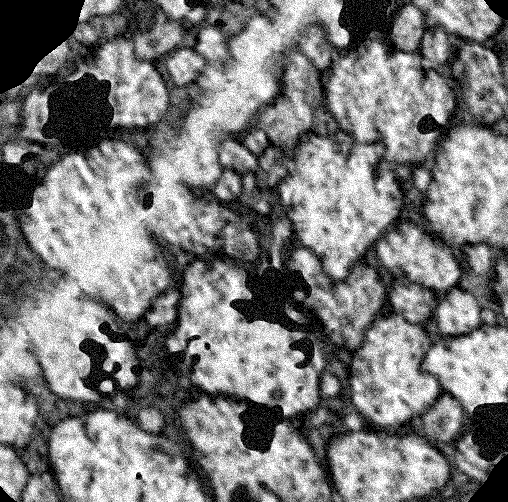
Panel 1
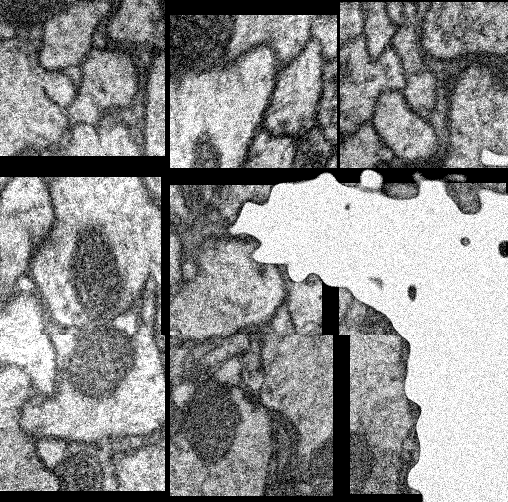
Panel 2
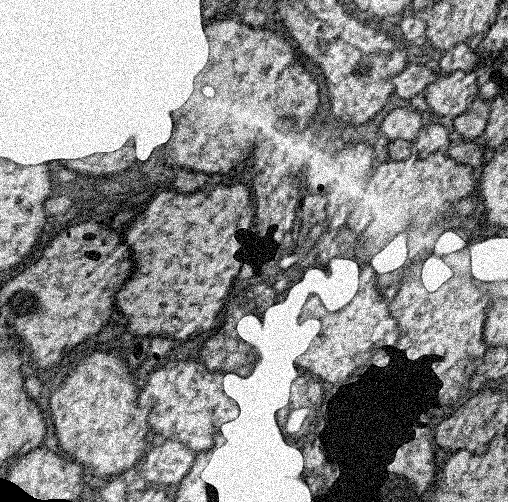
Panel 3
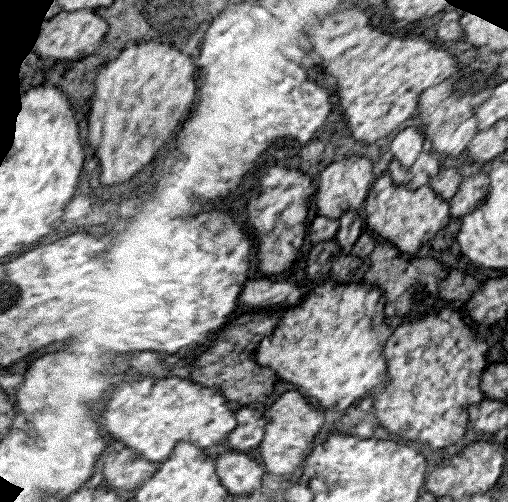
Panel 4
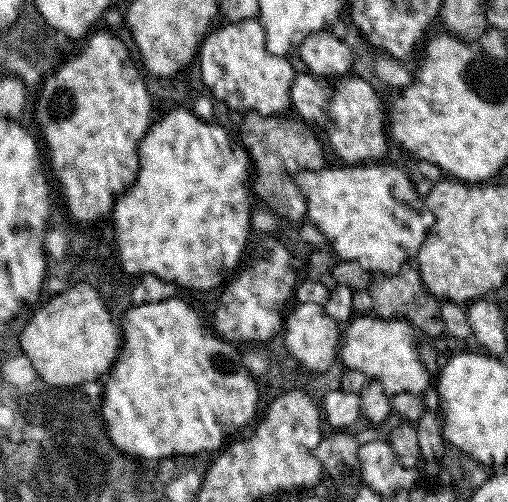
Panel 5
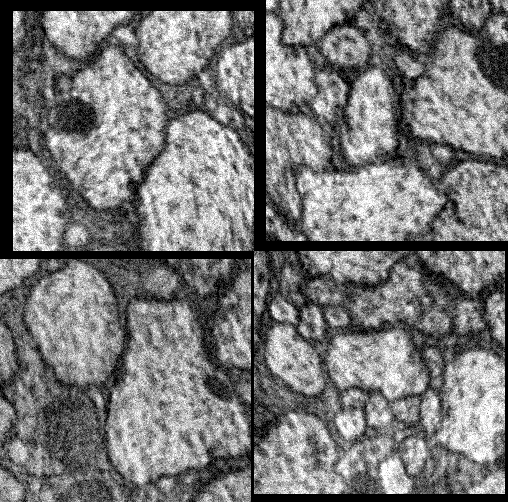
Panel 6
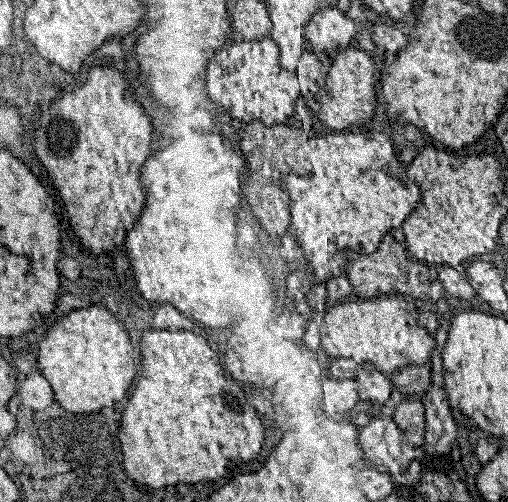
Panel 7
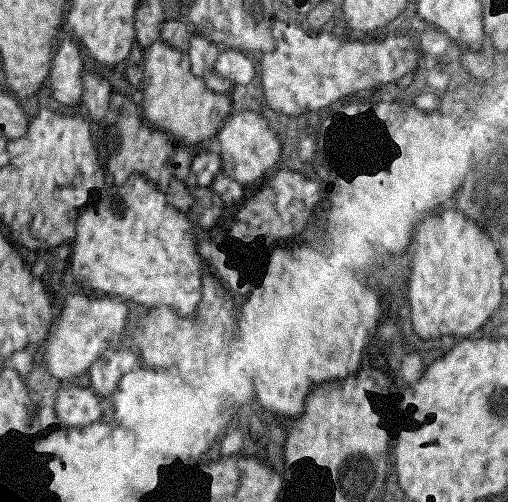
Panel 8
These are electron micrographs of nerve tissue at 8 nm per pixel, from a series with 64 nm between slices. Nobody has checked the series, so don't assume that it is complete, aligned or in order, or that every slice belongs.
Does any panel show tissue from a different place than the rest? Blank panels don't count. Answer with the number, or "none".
2

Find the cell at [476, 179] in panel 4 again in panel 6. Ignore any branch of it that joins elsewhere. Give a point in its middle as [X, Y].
[430, 415]

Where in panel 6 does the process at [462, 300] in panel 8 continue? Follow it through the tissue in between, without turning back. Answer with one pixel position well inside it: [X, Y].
[75, 319]

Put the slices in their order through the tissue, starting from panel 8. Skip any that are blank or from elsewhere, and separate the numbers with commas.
8, 4, 6, 1, 5, 7, 3

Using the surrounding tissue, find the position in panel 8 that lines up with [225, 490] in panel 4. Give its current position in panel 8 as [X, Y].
[72, 428]

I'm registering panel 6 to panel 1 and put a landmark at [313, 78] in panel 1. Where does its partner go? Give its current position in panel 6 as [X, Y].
[442, 304]

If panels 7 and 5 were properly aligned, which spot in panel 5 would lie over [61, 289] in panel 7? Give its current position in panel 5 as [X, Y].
[46, 274]

